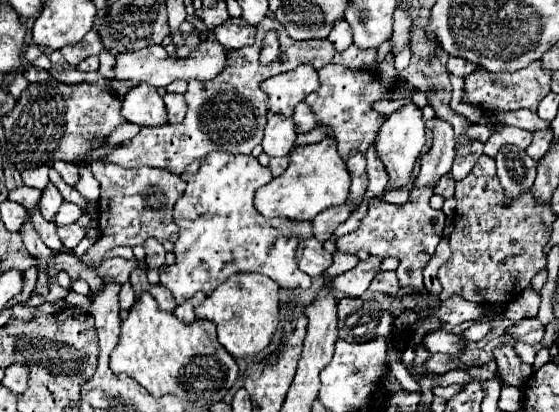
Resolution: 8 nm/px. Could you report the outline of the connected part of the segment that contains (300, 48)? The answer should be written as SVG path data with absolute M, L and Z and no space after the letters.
M277 29L277 35L279 35L279 41L281 41L281 57L277 57L277 61L273 61L269 65L259 63L263 35L261 35L261 39L257 37L257 41L253 45L249 45L249 47L229 51L227 67L213 81L189 81L189 89L185 93L189 109L187 109L187 115L185 115L183 123L179 123L179 125L161 125L161 127L141 127L141 131L131 141L115 147L105 157L105 161L121 165L125 169L147 165L147 167L161 167L161 169L167 169L171 173L181 175L185 171L185 167L191 165L191 161L203 159L209 151L227 151L227 153L245 153L245 155L249 155L253 151L253 147L261 143L265 121L267 121L267 95L259 87L265 79L269 79L273 75L279 75L279 73L285 73L285 71L291 71L291 69L295 69L297 65L303 65L303 63L313 65L317 71L321 67L329 65L329 63L339 63L339 65L345 65L349 69L369 69L369 67L377 65L377 49L357 49L357 45L351 45L351 49L347 49L343 53L337 53L327 39L295 41L285 33L285 29Z

